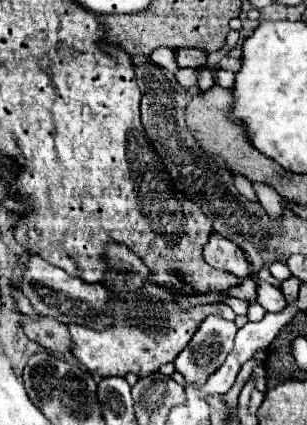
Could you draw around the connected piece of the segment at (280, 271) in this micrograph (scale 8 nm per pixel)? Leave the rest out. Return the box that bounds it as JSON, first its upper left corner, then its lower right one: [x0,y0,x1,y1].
[269,263,291,281]

